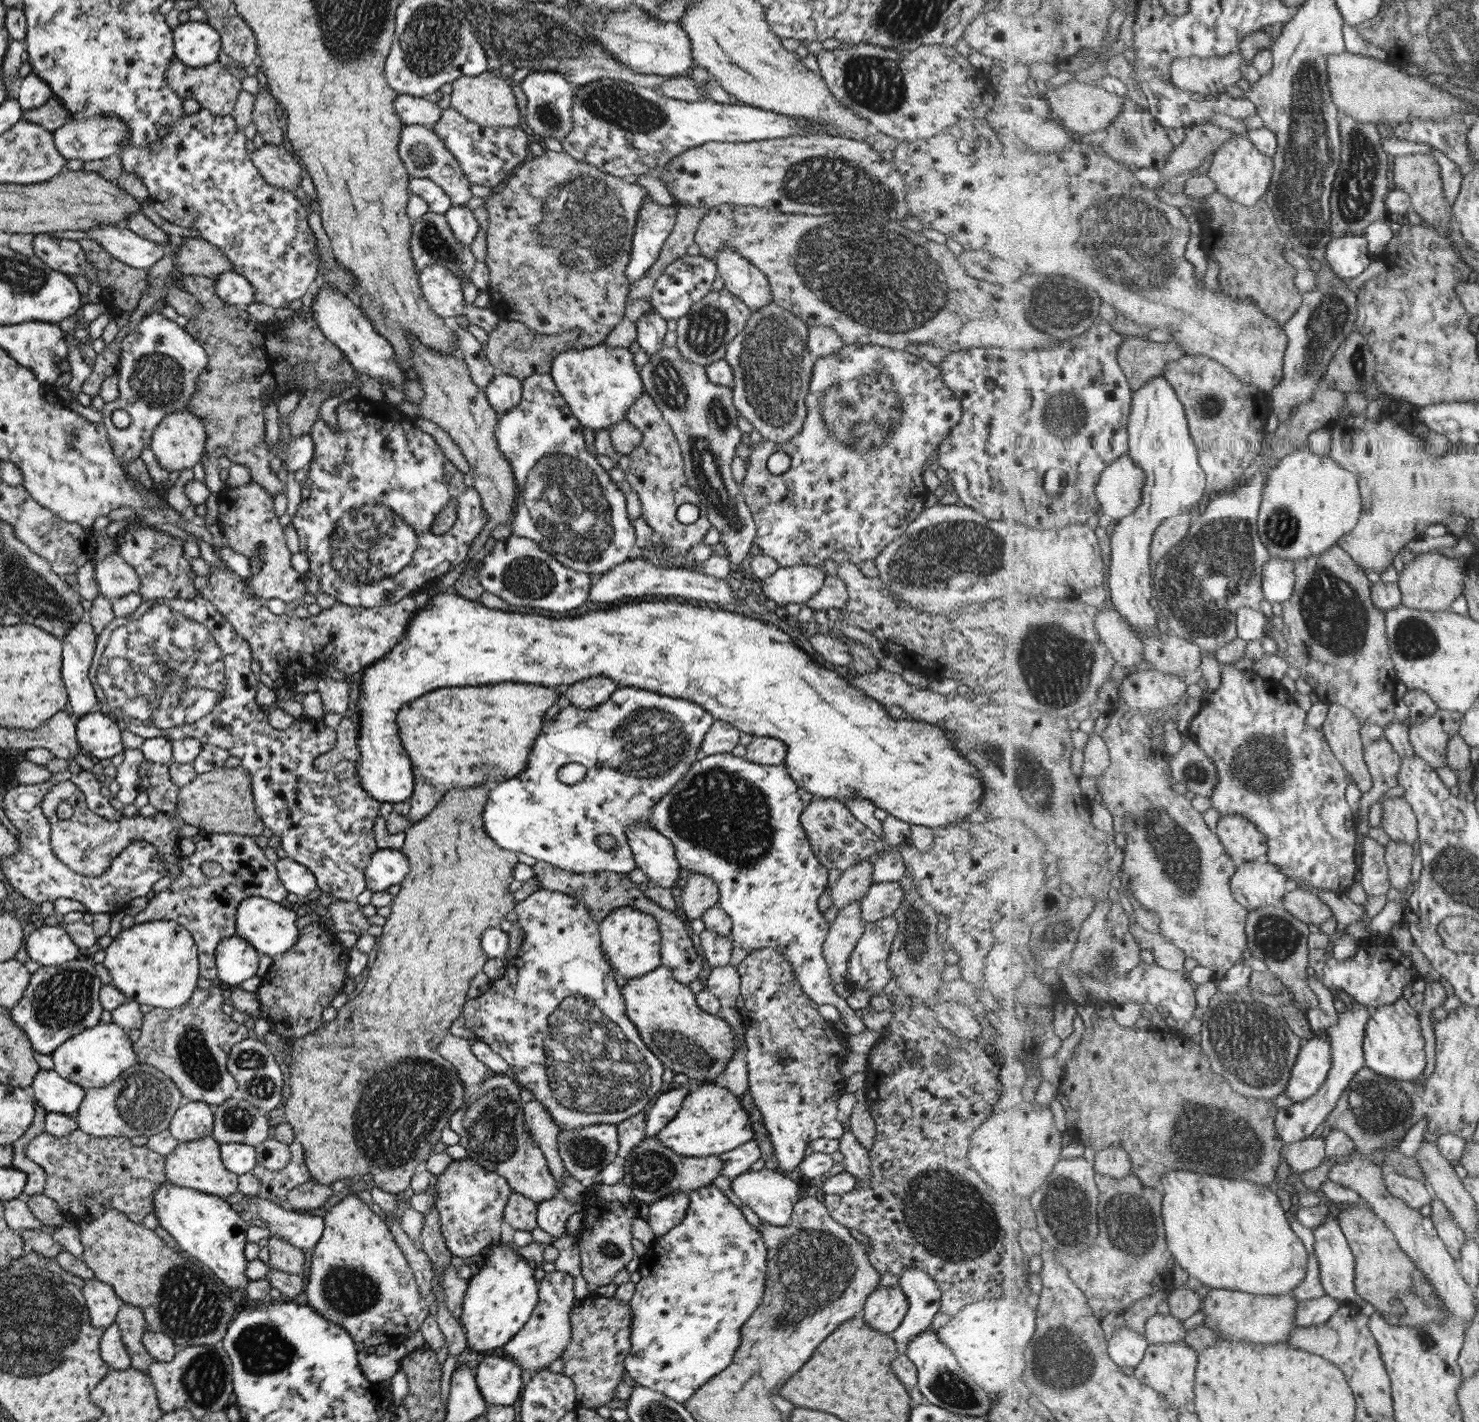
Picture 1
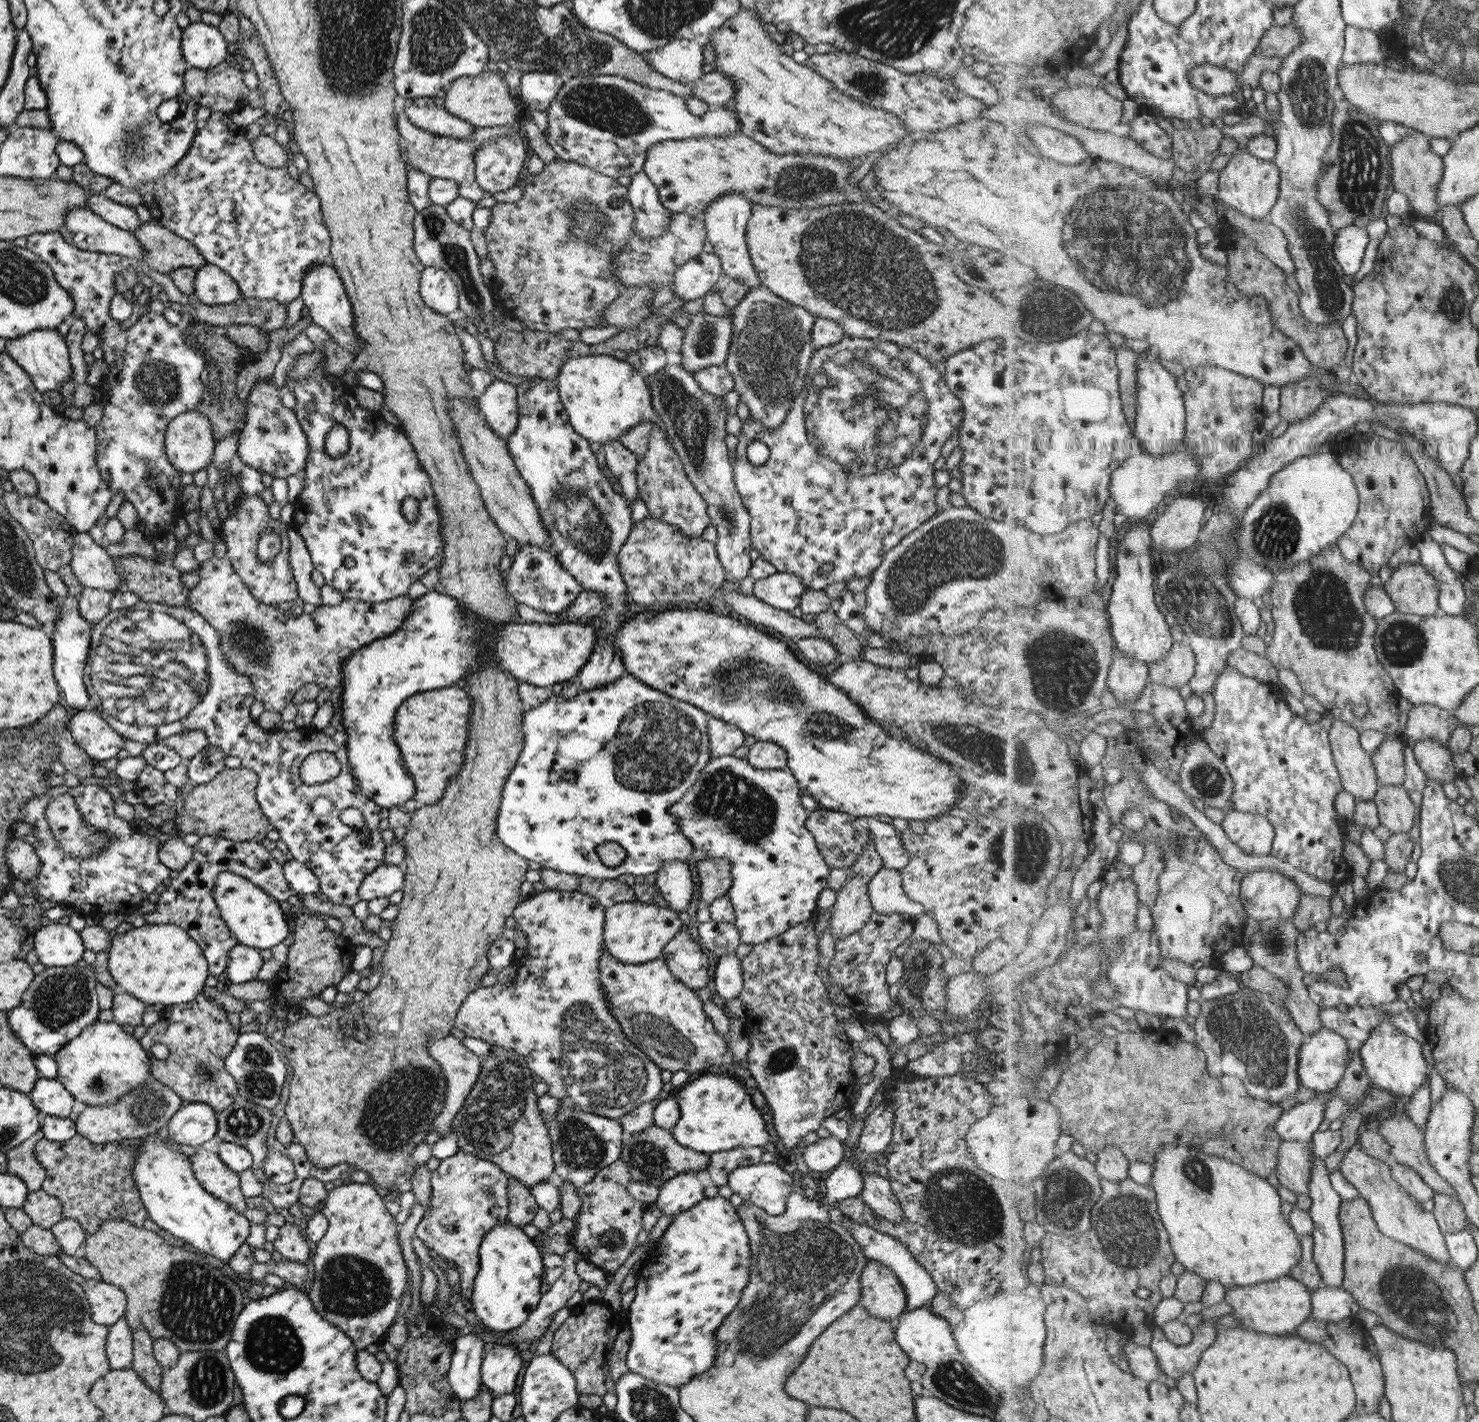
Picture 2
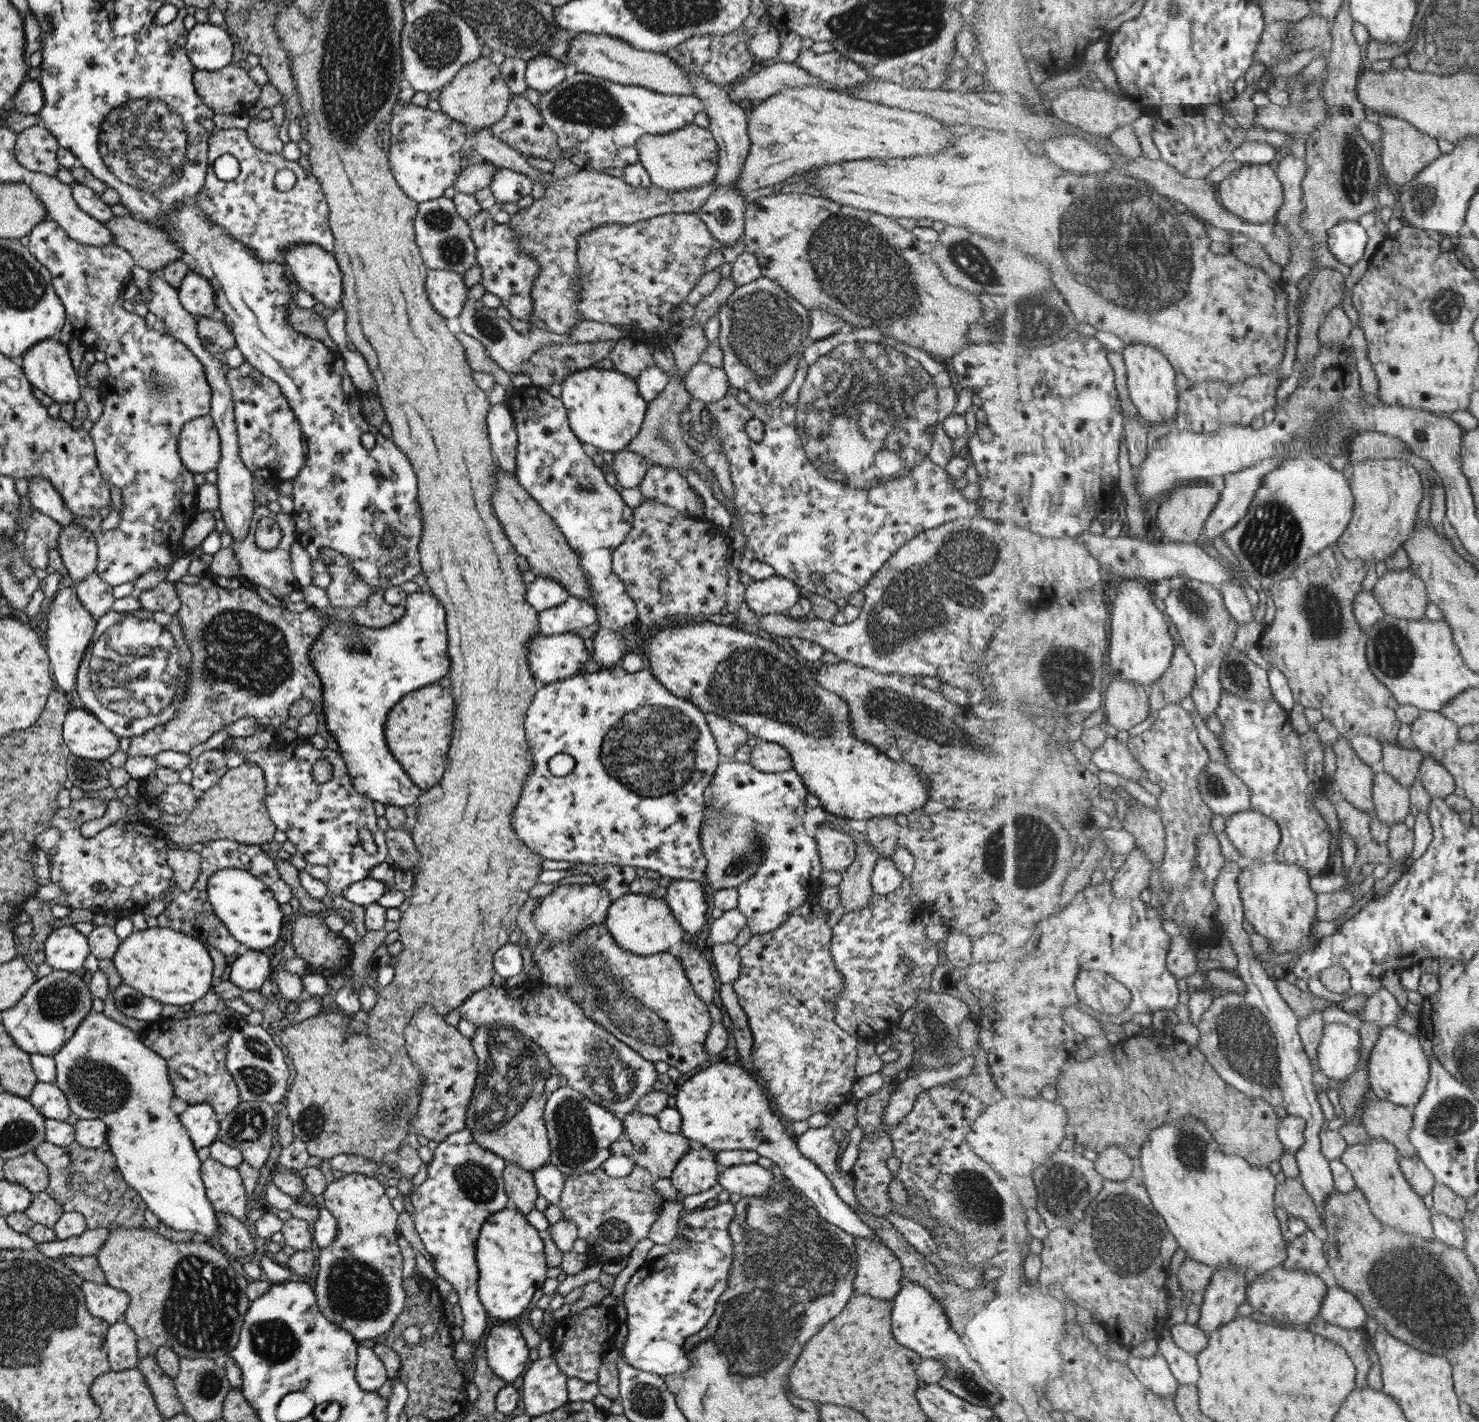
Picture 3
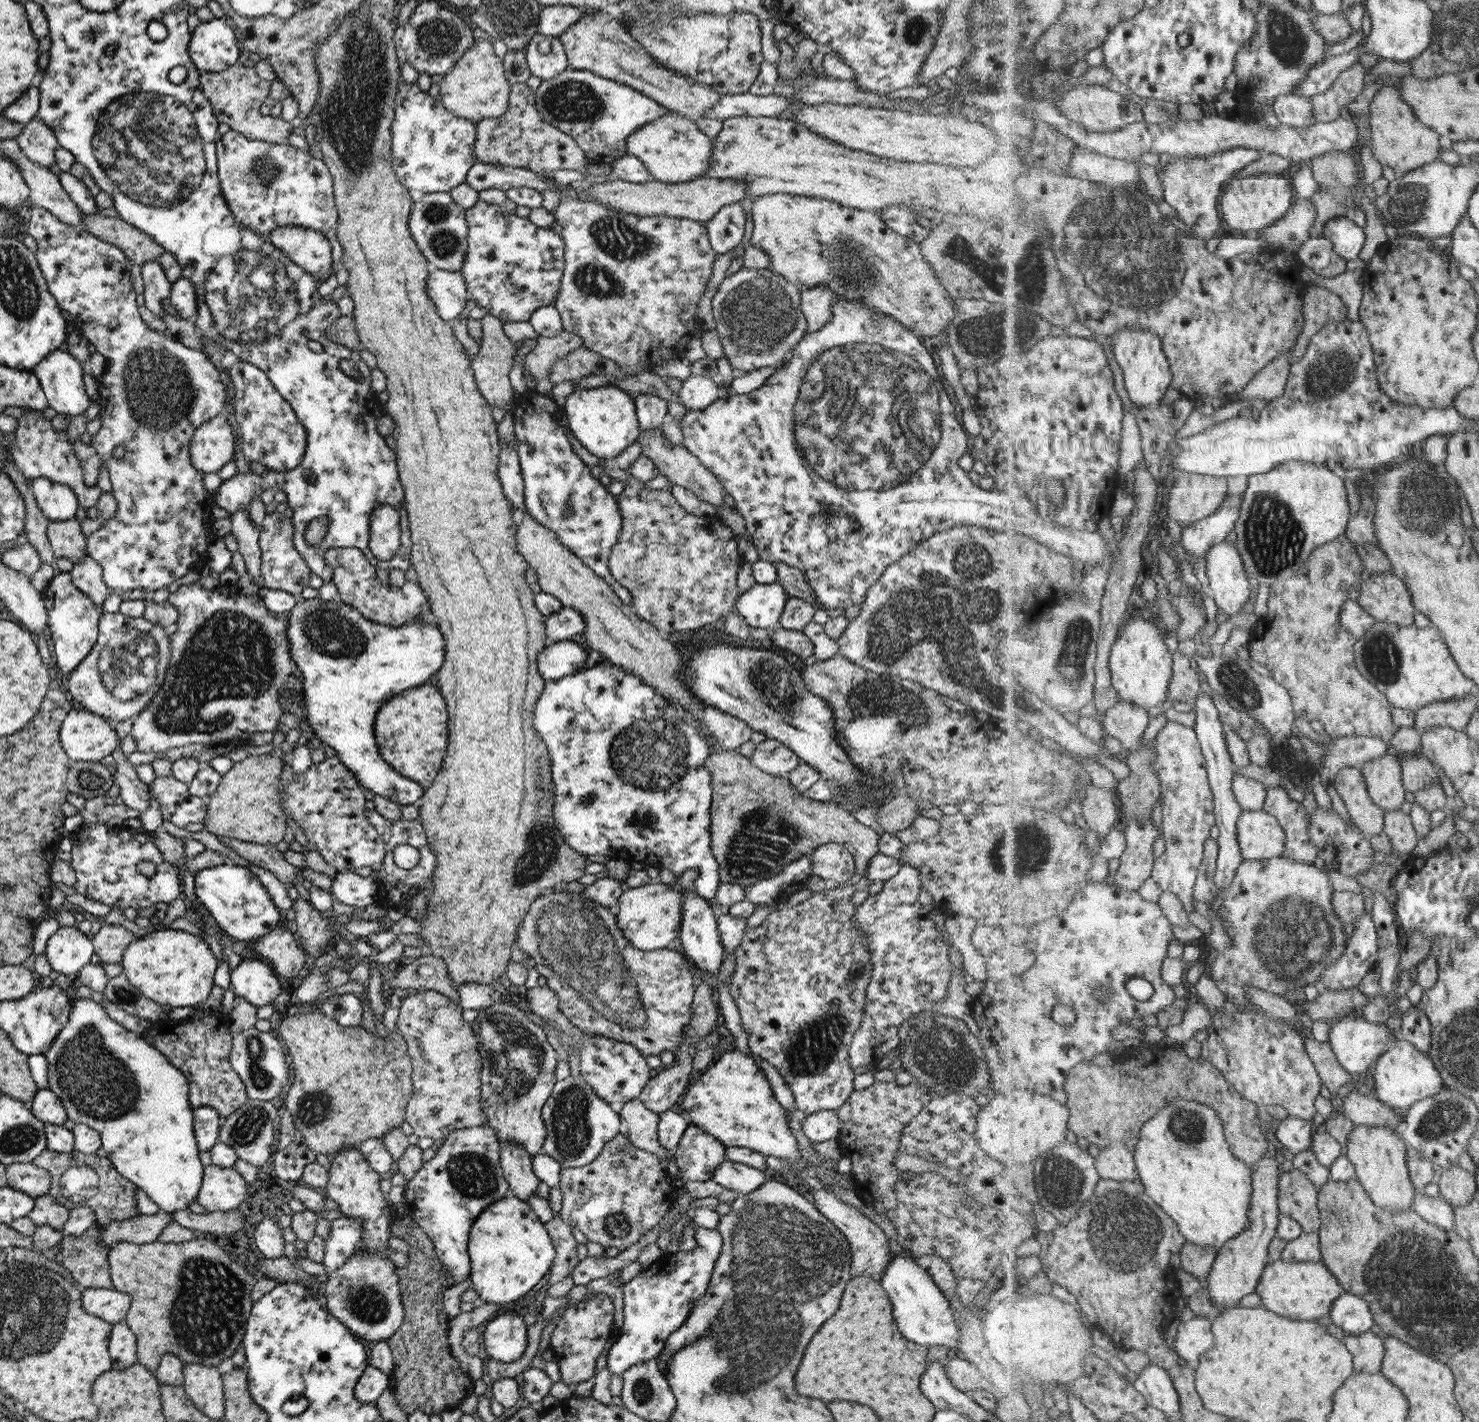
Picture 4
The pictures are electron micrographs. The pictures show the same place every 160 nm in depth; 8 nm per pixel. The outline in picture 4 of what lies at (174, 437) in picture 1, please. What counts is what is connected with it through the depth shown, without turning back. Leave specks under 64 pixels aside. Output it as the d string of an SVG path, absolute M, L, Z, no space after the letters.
M224 413L200 424L191 435L188 451L191 466L199 472L217 472L232 460L234 439Z

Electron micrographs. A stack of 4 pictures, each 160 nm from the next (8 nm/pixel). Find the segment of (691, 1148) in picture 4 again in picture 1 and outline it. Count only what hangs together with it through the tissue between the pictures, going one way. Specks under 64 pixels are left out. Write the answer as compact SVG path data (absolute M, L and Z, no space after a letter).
M675 1191L647 1206L647 1224L655 1237L665 1234L681 1222L689 1204L688 1193Z

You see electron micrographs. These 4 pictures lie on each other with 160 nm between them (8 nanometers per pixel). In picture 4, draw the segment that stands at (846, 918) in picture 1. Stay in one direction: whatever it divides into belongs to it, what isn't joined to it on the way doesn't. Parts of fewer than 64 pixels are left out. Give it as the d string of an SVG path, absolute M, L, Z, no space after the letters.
M704 726L700 734L710 750L704 760L711 787L710 849L721 883L745 887L771 878L790 862L828 842L843 845L854 858L856 874L866 876L867 861L878 853L875 828L859 824L846 805L810 800L794 791L785 776L763 773L740 755L738 748L724 751Z

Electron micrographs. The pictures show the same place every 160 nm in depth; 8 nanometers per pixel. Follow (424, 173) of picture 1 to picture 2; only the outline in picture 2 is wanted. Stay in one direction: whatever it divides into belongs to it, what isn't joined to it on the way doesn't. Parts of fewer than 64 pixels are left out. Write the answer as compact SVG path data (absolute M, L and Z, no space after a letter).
M403 111L396 116L396 130L399 133L401 152L407 165L417 167L421 172L432 176L432 178L454 180L458 186L458 195L474 203L479 202L486 195L484 190L479 188L474 177L473 153L475 153L475 149L486 141L512 134L510 126L483 126L483 128L475 126L473 140L441 137L439 134L432 134L413 126Z

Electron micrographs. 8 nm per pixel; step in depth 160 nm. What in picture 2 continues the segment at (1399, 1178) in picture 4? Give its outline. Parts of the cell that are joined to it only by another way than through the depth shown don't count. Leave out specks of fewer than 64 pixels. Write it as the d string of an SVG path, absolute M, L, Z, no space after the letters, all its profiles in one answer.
M1353 1148L1345 1152L1339 1168L1343 1171L1345 1178L1358 1188L1360 1196L1368 1200L1376 1223L1386 1235L1439 1262L1453 1261L1436 1214L1433 1210L1425 1210L1421 1206L1422 1202L1419 1202L1404 1186L1401 1186L1400 1182L1396 1181L1392 1173L1393 1165L1390 1162L1370 1155L1363 1148Z

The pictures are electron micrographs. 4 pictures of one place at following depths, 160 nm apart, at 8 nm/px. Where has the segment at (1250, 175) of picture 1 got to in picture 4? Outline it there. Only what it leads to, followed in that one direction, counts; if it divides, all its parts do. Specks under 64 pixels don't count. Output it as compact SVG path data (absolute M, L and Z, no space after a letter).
M1263 173L1251 178L1235 178L1228 183L1221 197L1222 218L1236 232L1262 230L1280 221L1290 211L1295 204L1293 196L1293 184L1287 176Z

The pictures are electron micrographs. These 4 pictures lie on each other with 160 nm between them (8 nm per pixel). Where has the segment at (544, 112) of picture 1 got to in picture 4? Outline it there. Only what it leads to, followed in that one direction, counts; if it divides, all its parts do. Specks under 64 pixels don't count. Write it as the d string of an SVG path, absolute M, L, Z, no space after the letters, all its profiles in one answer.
M536 34L525 46L525 66L529 74L543 80L555 78L567 68L566 54L558 38Z

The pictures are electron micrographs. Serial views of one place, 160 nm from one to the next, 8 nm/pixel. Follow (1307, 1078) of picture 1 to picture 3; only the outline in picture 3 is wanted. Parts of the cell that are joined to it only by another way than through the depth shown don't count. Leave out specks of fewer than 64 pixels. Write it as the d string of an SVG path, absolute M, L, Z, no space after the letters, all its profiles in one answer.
M1341 1023L1324 1026L1319 1047L1321 1074L1329 1079L1345 1081L1356 1072L1361 1057L1360 1030Z

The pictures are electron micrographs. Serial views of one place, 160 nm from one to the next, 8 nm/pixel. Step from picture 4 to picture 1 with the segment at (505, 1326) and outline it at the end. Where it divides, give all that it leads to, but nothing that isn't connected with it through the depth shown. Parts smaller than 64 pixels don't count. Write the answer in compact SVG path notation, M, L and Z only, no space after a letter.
M500 1353L484 1357L474 1374L482 1399L492 1405L512 1405L521 1390L520 1372L514 1360L502 1357Z

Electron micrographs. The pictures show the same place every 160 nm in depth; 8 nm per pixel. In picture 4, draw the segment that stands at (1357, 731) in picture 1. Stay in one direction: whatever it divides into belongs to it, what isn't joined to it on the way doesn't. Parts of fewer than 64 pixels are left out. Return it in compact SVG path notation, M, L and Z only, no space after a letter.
M1344 767L1333 785L1357 828L1368 836L1384 832L1386 810L1369 794L1361 767Z

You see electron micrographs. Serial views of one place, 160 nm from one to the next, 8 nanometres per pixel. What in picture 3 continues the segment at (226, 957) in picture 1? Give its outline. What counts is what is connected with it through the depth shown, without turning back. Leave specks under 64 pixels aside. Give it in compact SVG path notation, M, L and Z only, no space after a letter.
M241 949L229 966L228 982L241 991L259 991L267 978L272 978L266 953Z

